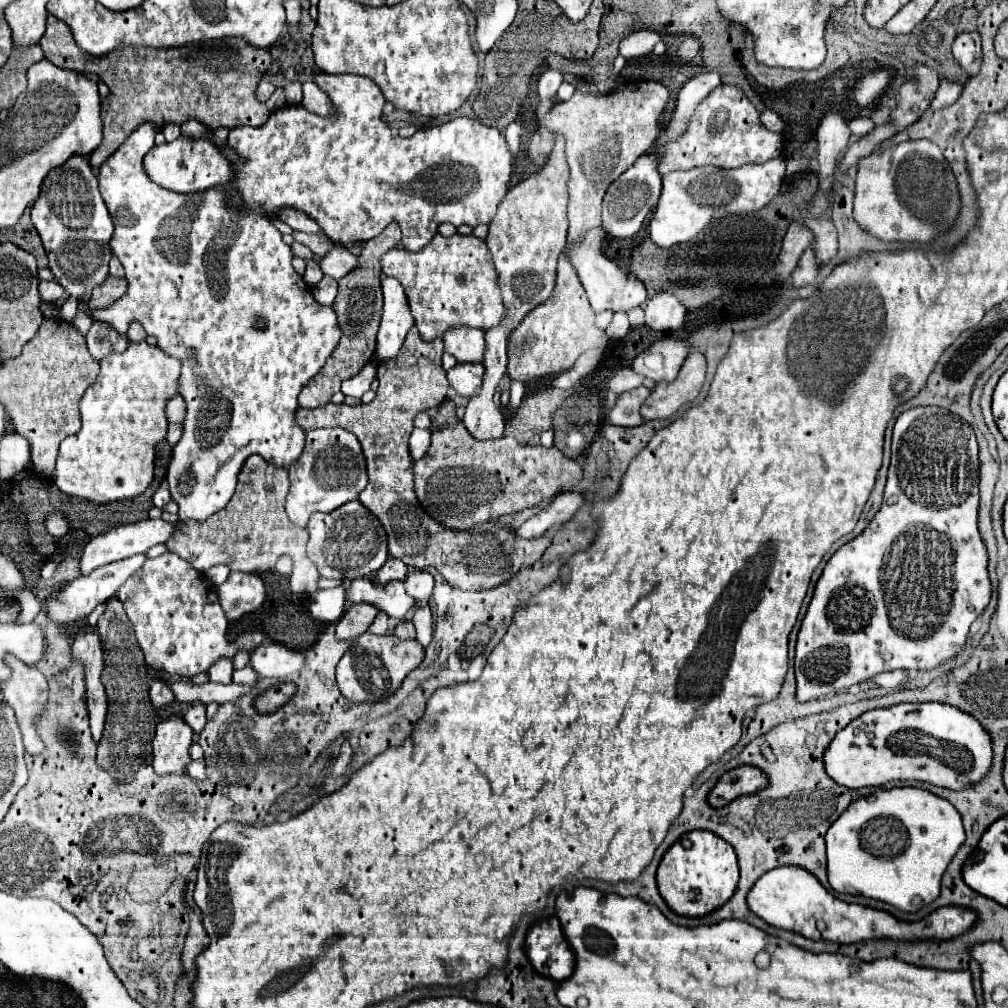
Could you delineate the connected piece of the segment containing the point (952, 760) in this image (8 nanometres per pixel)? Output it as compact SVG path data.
M943 702L869 710L841 730L825 752L829 776L851 790L883 786L891 780L917 780L957 792L981 782L991 772L991 762L993 742L987 728L969 712Z

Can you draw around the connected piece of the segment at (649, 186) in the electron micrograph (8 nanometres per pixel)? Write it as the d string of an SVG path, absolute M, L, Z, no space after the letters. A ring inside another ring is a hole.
M643 154L637 158L637 162L623 172L617 180L611 182L611 186L605 192L603 198L603 230L609 236L615 238L633 238L641 226L645 216L657 206L659 194L661 194L661 176L659 176L659 154Z

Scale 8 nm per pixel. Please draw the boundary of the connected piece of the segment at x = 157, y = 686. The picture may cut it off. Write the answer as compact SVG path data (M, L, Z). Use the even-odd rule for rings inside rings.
M153 682L151 684L151 690L149 690L149 696L151 696L151 704L157 712L165 710L167 706L171 706L171 702L175 700L173 698L173 692L167 688L167 686L161 686L161 682Z

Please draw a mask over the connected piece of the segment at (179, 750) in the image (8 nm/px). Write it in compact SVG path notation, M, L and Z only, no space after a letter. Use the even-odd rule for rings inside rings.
M177 716L165 718L153 738L153 768L159 776L183 774L191 762L189 746L193 744L193 732Z

